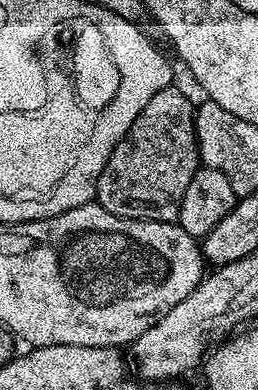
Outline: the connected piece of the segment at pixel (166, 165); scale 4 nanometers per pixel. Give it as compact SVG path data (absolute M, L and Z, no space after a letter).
M177 88L161 90L144 104L144 112L136 116L132 128L116 144L112 156L104 159L96 184L96 201L112 216L121 218L140 218L148 222L177 222L180 212L180 200L184 200L192 176L200 168L198 156L198 141L194 131L194 112L196 106L186 94L181 94Z

